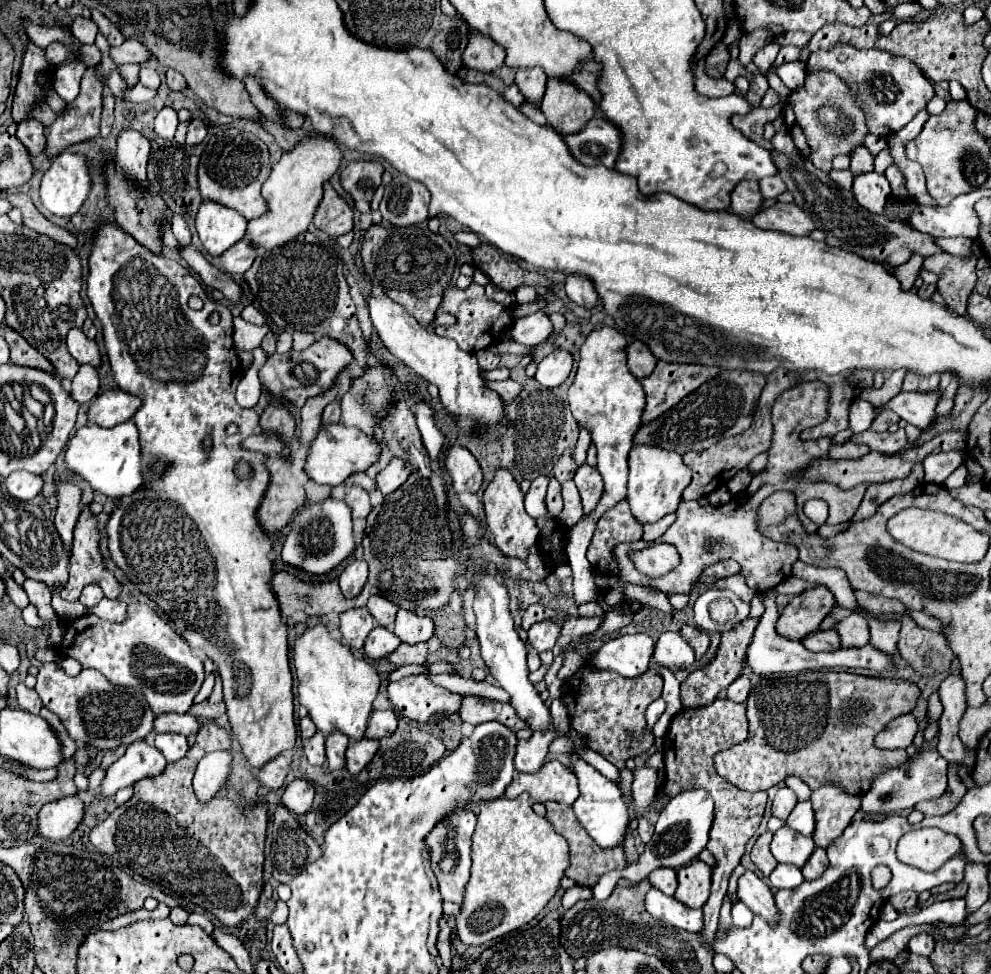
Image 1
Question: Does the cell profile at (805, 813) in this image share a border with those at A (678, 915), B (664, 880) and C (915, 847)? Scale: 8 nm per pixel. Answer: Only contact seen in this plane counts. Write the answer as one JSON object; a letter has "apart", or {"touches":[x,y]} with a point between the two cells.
{"A":"apart","B":"apart","C":"apart"}

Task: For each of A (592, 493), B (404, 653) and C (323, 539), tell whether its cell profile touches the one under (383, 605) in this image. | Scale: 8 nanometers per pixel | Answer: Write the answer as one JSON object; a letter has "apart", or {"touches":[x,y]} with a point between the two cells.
{"A":"apart","B":"apart","C":"apart"}

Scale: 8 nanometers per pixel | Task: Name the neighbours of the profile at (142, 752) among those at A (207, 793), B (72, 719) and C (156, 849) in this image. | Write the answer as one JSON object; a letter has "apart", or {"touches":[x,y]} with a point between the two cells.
{"A":"apart","B":{"touches":[138,741]},"C":{"touches":[151,776]}}

